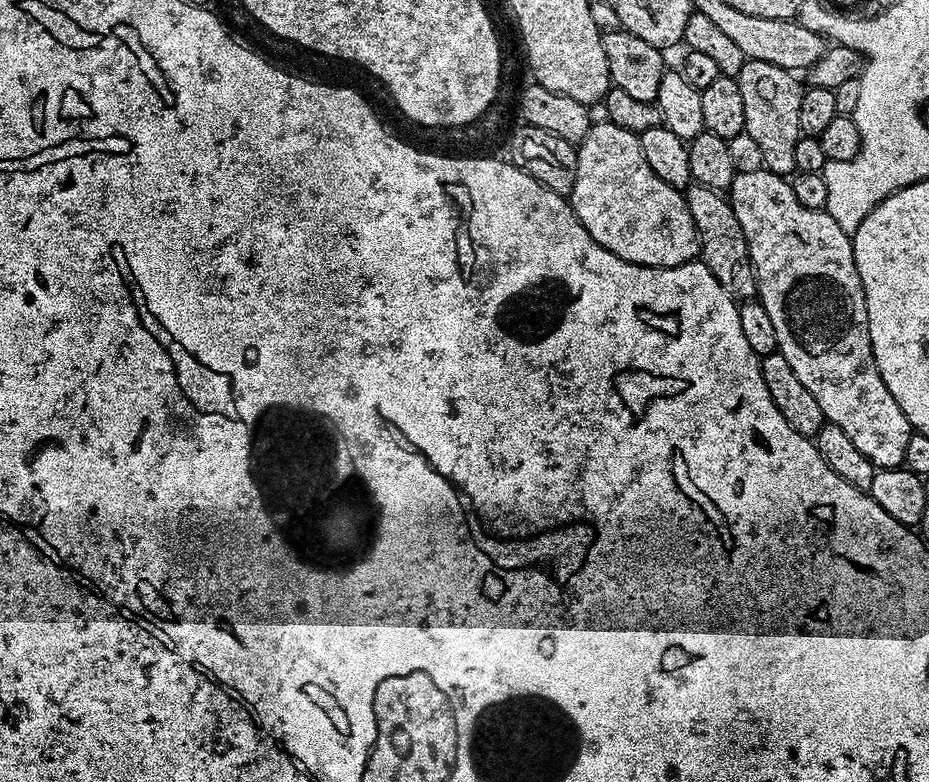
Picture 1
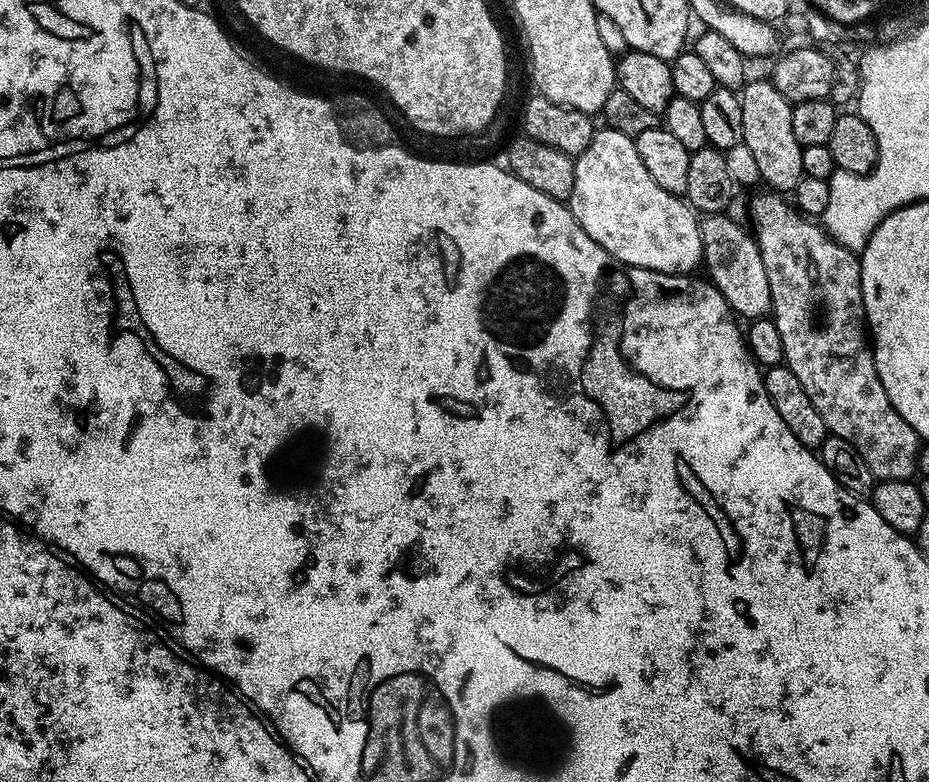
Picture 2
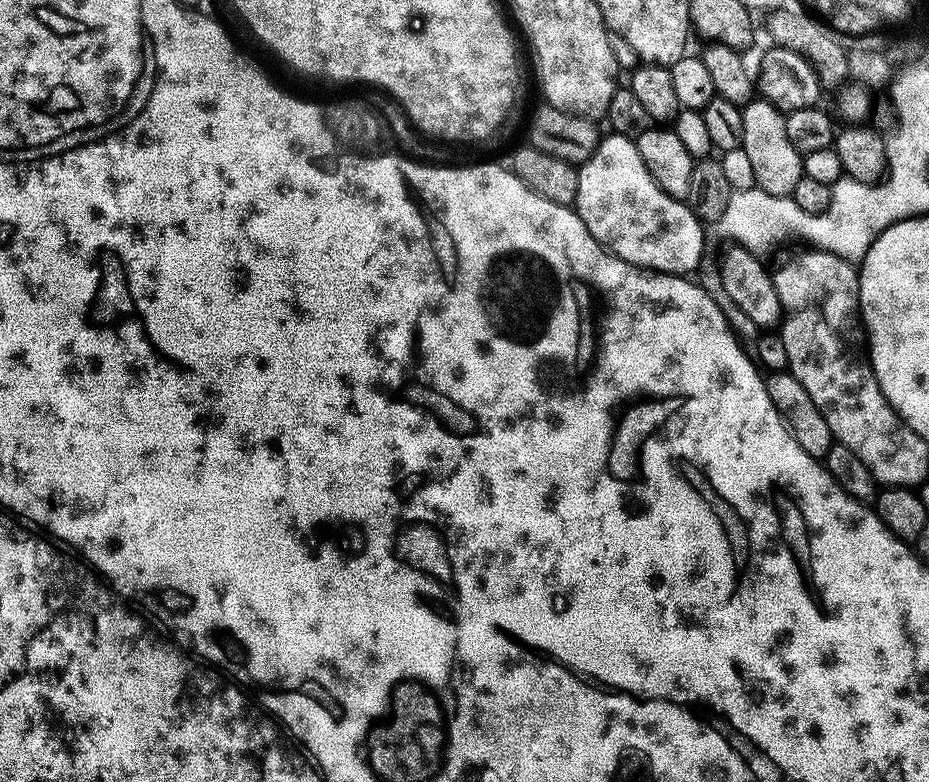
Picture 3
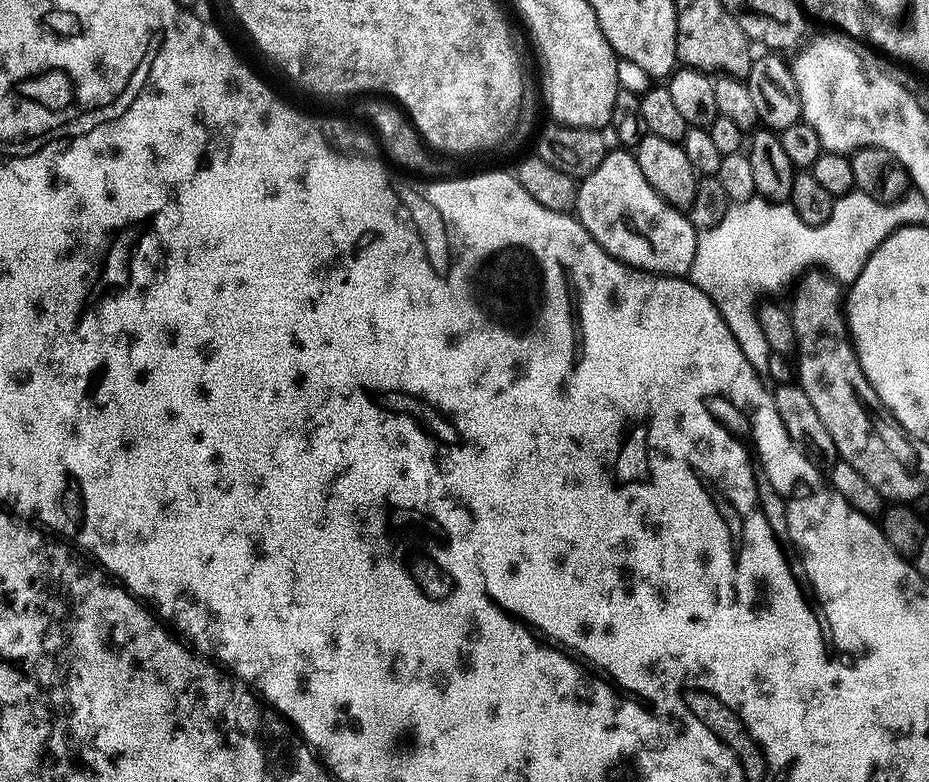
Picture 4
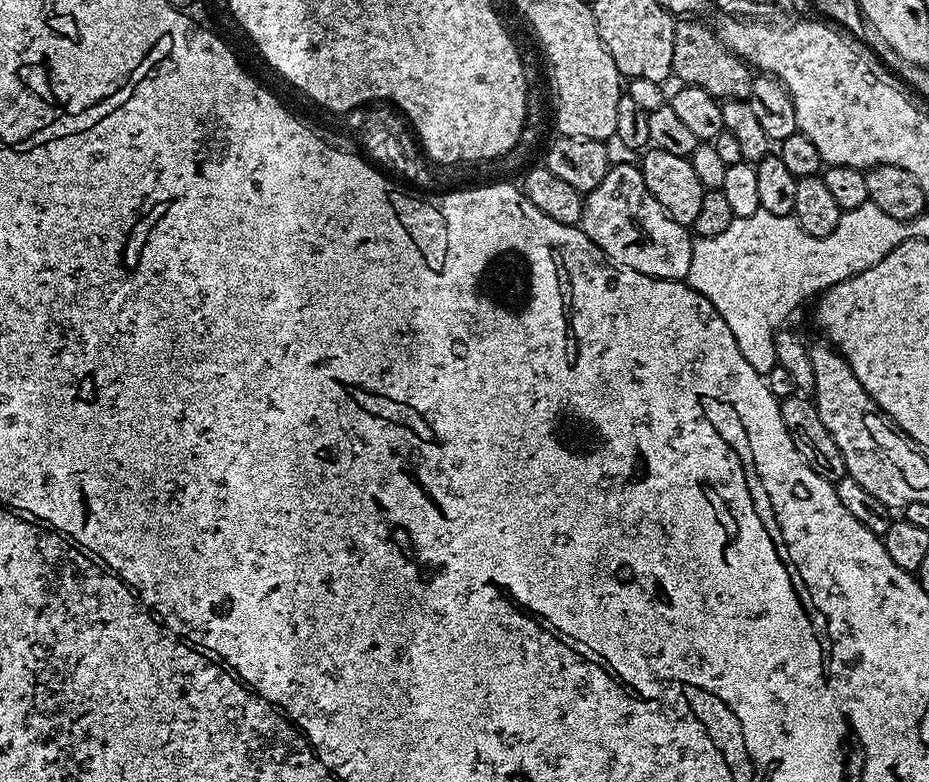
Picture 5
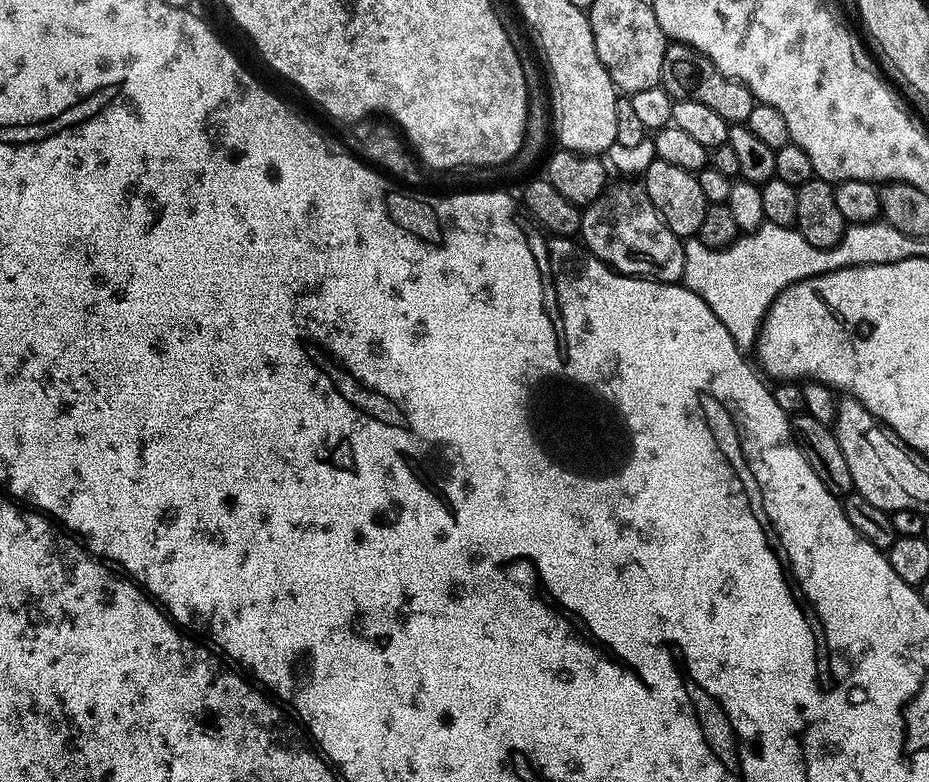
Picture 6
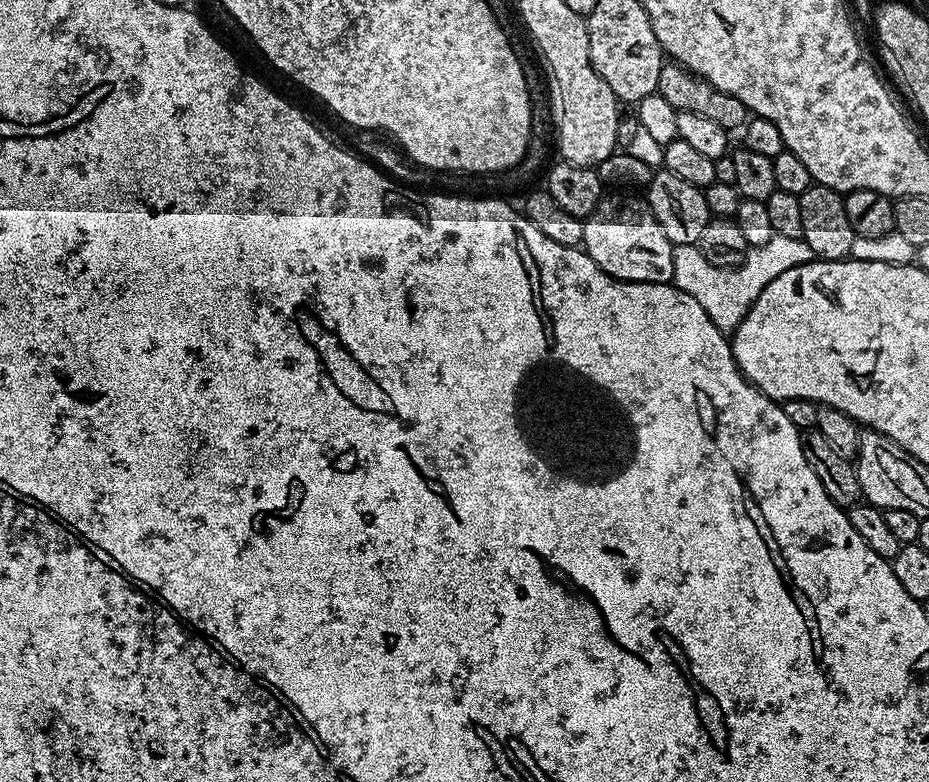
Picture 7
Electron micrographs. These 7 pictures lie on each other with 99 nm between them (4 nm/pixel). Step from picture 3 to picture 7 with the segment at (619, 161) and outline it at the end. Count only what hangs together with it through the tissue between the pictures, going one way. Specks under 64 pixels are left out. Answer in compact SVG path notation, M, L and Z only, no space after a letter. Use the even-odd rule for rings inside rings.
M612 194L601 200L600 205L594 209L591 216L584 220L583 251L606 274L610 274L616 280L629 280L630 282L642 282L643 284L666 284L674 274L674 245L662 226L658 226L658 218L654 218L652 207L647 199L640 200L636 194Z

